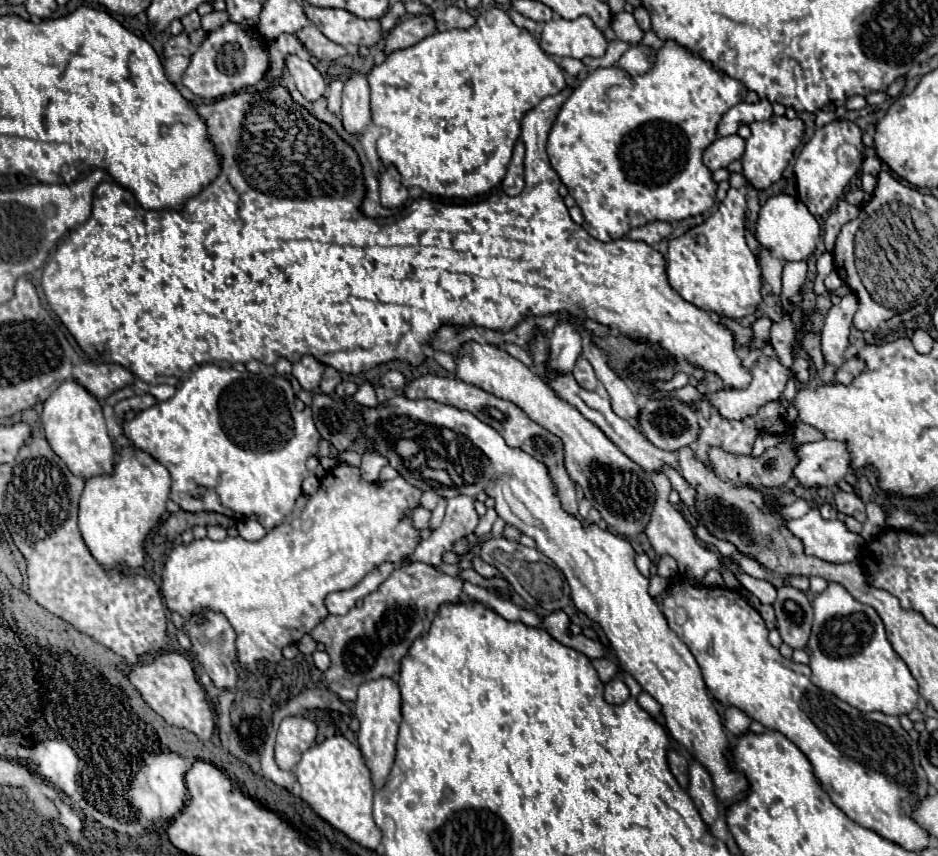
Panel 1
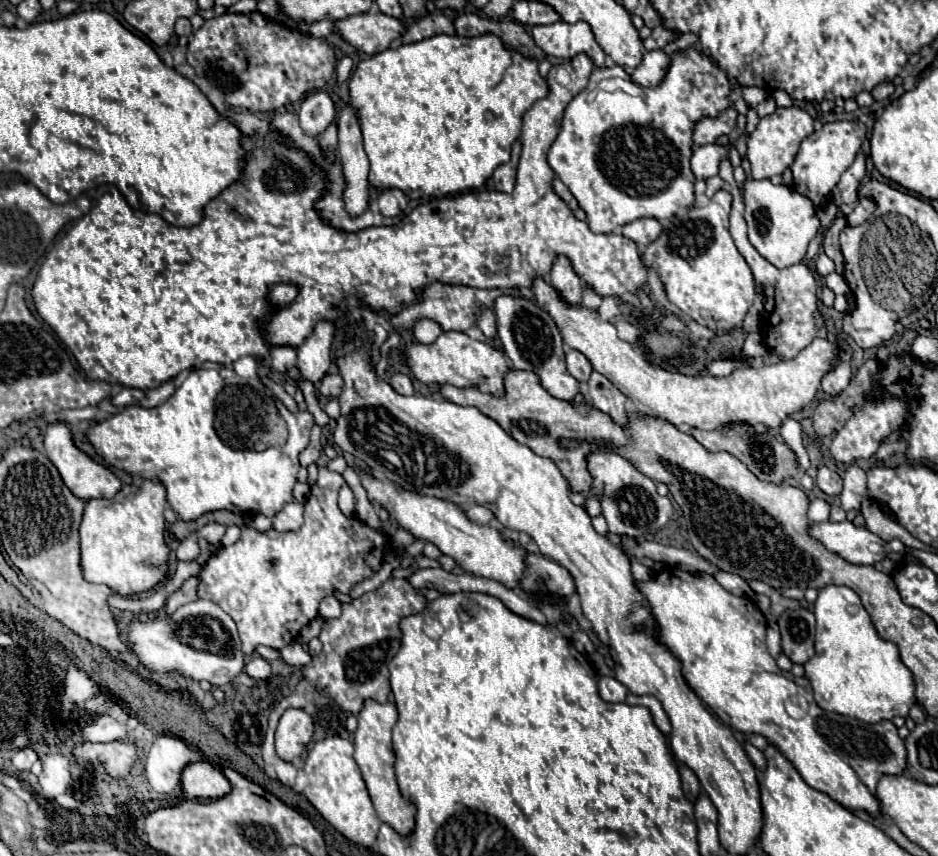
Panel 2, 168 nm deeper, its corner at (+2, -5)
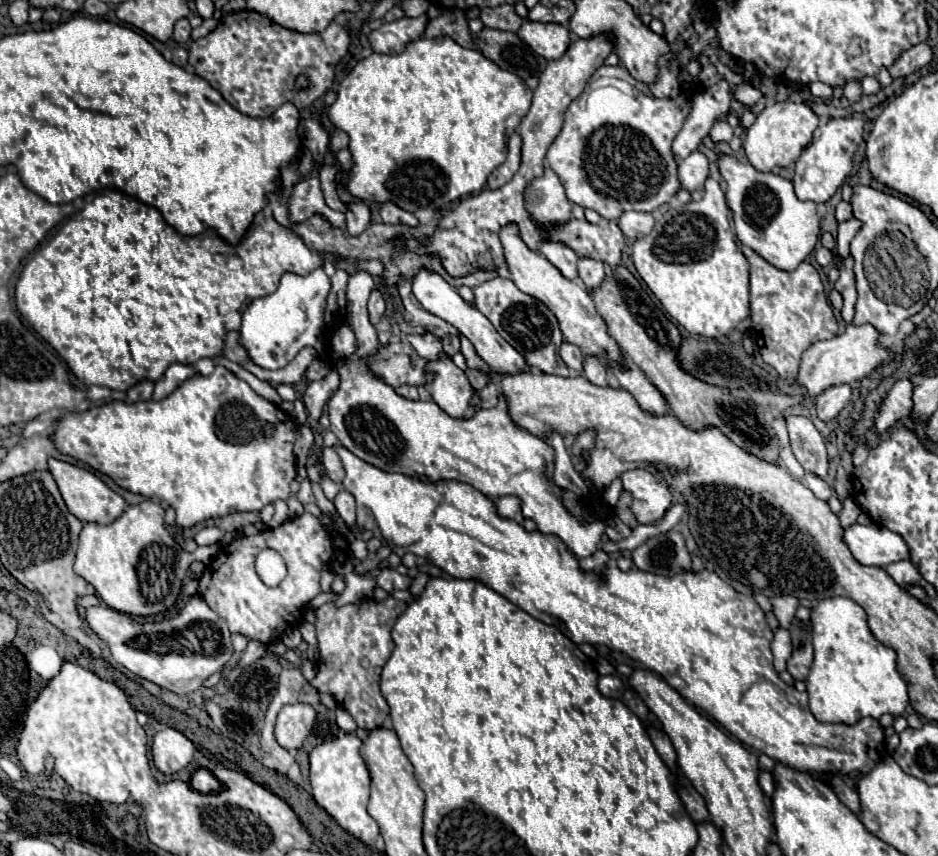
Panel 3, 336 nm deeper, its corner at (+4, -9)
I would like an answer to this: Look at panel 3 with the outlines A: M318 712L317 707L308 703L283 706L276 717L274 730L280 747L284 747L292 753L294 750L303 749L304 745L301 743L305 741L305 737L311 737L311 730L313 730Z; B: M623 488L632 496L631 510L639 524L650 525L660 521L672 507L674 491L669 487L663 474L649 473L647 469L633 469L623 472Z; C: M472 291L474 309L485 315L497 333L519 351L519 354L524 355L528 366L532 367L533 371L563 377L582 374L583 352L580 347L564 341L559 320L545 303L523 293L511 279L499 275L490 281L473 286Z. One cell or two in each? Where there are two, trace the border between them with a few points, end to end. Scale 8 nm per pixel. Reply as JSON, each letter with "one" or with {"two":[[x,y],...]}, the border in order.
{"A":"one","B":"one","C":{"two":[[563,339],[558,347],[558,354],[573,374]]}}

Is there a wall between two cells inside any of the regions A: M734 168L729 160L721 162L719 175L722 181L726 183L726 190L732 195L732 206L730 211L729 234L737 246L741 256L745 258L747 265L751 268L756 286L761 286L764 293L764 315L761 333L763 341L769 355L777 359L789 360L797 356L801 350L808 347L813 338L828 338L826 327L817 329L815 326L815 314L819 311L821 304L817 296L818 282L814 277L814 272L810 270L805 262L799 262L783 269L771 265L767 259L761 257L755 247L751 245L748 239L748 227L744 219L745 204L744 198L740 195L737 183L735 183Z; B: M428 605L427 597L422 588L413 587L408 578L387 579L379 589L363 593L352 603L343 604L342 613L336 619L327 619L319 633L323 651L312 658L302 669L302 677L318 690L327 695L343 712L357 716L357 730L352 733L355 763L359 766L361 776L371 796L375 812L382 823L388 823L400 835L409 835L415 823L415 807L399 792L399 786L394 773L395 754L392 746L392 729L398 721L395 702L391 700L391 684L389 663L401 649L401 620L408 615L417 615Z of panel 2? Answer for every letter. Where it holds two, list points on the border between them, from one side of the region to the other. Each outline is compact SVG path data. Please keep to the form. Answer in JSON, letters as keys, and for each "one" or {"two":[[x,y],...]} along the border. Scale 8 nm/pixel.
{"A":"one","B":{"two":[[391,700],[379,702],[372,698],[365,698],[356,715]]}}

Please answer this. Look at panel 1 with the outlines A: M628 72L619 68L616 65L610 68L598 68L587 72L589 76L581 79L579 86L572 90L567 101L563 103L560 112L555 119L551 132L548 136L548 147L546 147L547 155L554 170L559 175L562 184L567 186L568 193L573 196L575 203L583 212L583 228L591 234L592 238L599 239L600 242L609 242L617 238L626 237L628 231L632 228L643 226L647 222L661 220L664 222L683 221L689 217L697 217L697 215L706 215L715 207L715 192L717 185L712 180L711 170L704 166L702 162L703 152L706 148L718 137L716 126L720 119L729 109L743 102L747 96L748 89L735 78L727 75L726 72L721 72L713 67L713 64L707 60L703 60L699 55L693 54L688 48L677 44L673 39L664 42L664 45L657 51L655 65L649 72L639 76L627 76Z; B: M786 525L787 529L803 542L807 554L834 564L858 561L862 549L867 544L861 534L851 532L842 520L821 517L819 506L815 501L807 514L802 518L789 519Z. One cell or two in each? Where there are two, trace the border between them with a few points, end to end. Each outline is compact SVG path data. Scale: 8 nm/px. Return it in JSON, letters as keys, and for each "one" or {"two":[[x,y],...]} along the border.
{"A":"one","B":"one"}

